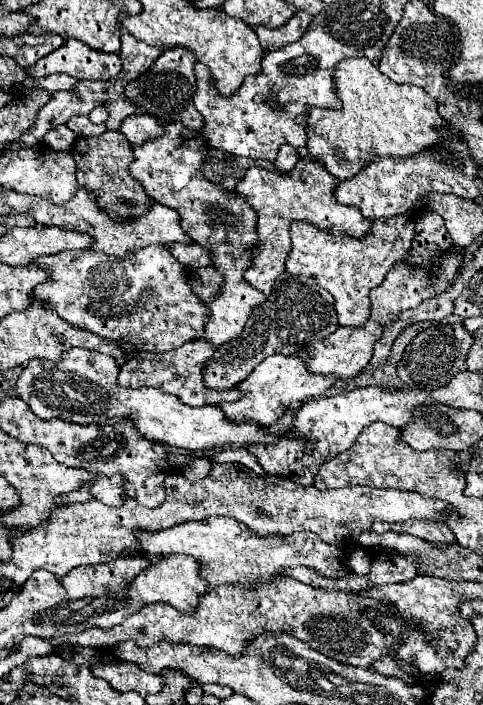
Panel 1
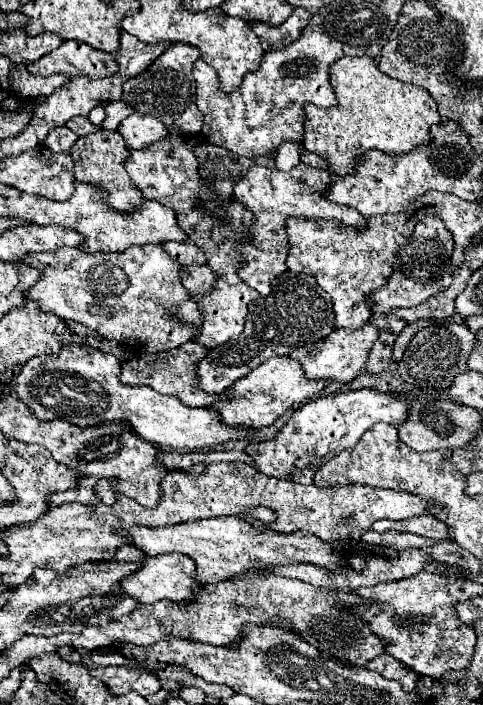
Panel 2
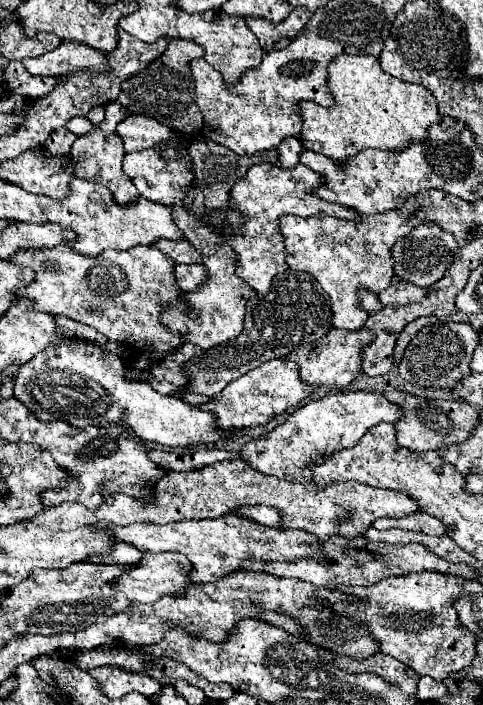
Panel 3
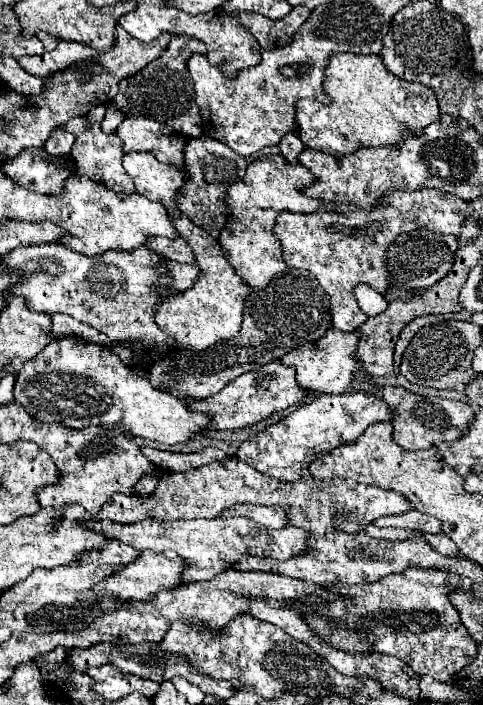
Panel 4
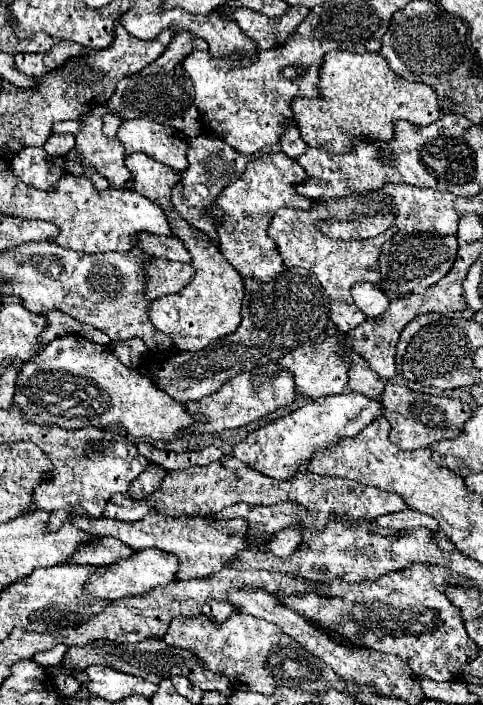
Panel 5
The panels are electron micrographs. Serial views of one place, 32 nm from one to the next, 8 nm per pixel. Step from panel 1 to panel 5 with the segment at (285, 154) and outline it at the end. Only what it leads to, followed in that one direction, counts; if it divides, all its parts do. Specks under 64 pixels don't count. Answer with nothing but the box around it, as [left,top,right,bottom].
[280,118,308,158]

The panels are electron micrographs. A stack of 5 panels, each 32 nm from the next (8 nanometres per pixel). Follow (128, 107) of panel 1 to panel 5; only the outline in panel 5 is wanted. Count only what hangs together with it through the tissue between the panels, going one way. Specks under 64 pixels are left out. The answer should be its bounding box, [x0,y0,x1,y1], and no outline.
[104,114,122,136]

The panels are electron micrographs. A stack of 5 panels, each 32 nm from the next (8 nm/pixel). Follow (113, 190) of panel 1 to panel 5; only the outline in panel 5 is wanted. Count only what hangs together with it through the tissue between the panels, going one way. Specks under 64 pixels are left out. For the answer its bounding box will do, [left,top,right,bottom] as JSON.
[74,114,130,188]

